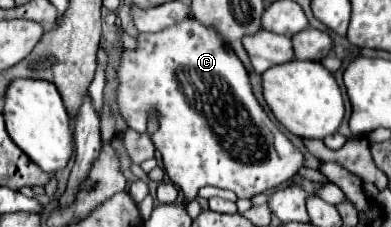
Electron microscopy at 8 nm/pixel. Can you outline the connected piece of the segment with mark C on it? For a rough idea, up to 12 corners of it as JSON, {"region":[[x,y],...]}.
{"region":[[195,18],[139,34],[117,100],[185,194],[253,198],[303,154]]}

